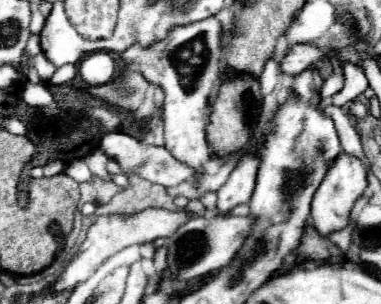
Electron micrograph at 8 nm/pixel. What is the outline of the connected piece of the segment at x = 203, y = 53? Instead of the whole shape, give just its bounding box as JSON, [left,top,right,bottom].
[120,16,237,178]

